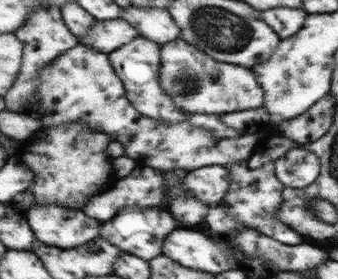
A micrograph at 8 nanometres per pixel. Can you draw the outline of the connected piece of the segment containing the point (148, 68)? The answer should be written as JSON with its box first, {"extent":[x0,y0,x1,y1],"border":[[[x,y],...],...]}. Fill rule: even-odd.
{"extent":[109,37,242,138],"border":[[[138,37],[125,44],[122,48],[118,48],[109,54],[112,66],[117,75],[123,80],[127,97],[130,102],[141,112],[142,116],[155,118],[159,122],[190,122],[192,126],[198,128],[206,128],[206,130],[216,130],[218,138],[242,138],[241,132],[236,132],[234,128],[226,126],[220,116],[212,116],[212,114],[192,114],[184,112],[168,96],[161,87],[159,76],[161,75],[161,45],[146,37]]]}

